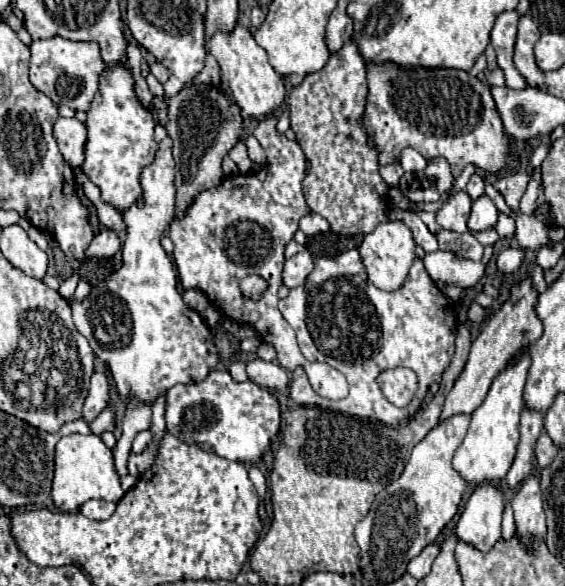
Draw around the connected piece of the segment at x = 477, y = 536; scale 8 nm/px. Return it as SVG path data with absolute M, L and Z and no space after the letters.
M478 486L468 498L456 524L458 540L474 546L480 552L490 552L500 540L502 510L502 492L496 486Z

